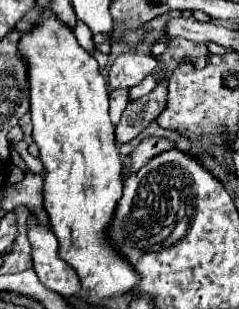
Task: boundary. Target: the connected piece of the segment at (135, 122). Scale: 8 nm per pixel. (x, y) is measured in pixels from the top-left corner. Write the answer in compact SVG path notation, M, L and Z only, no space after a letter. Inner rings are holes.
M164 69L154 73L156 87L150 95L128 103L128 107L122 113L120 123L116 125L116 141L130 143L134 137L138 137L158 115L166 109L166 95L168 95L168 79L164 77Z

